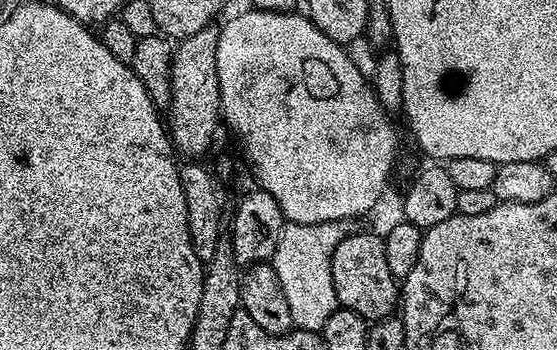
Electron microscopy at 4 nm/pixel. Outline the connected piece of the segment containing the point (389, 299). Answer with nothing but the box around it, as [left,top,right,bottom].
[331,231,401,321]

